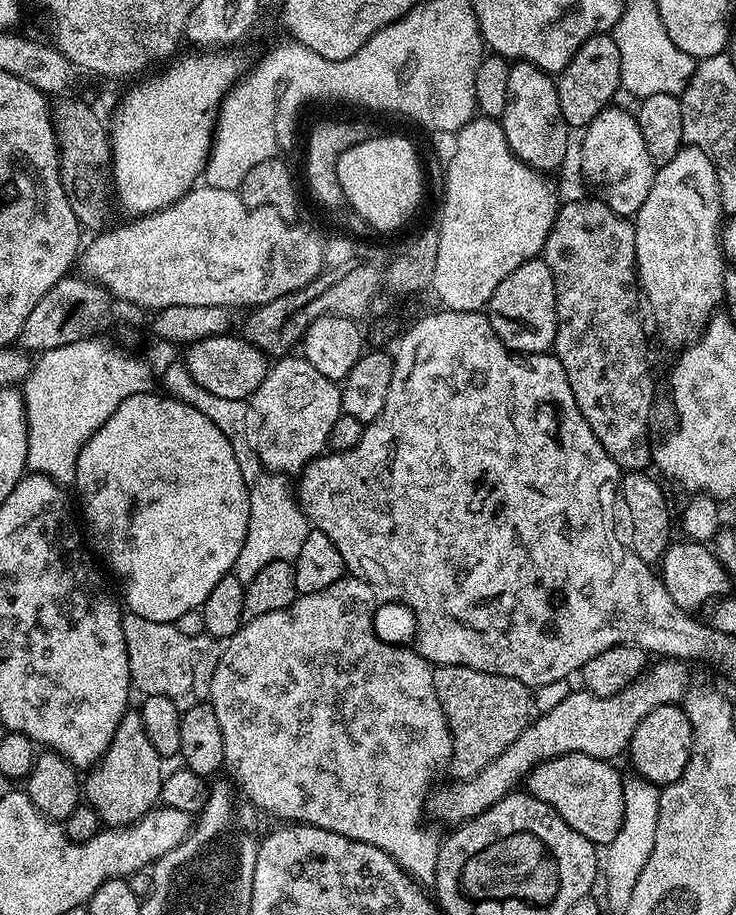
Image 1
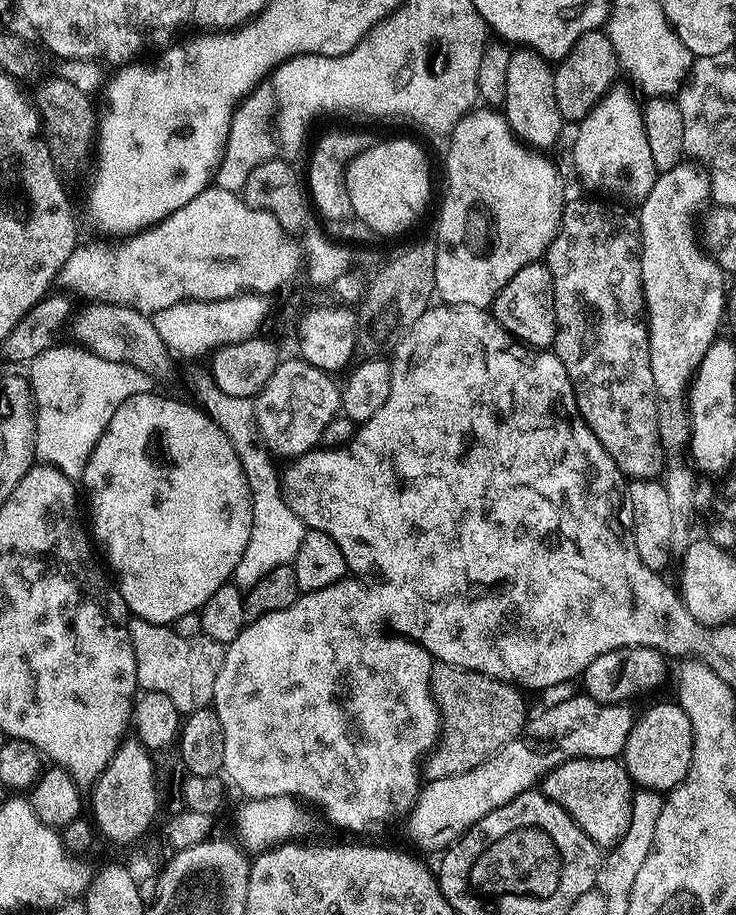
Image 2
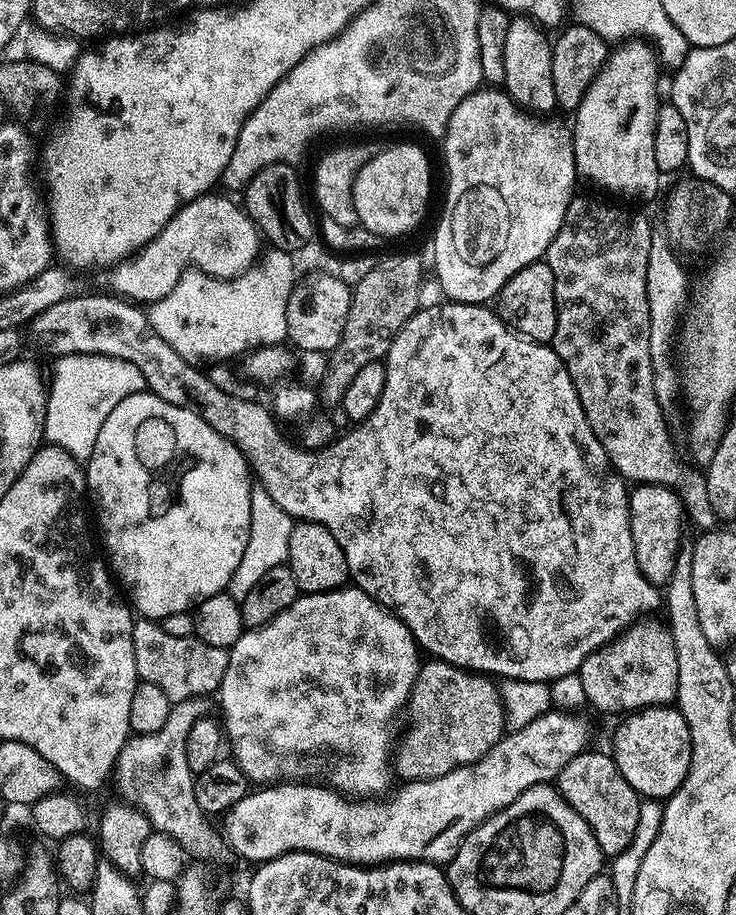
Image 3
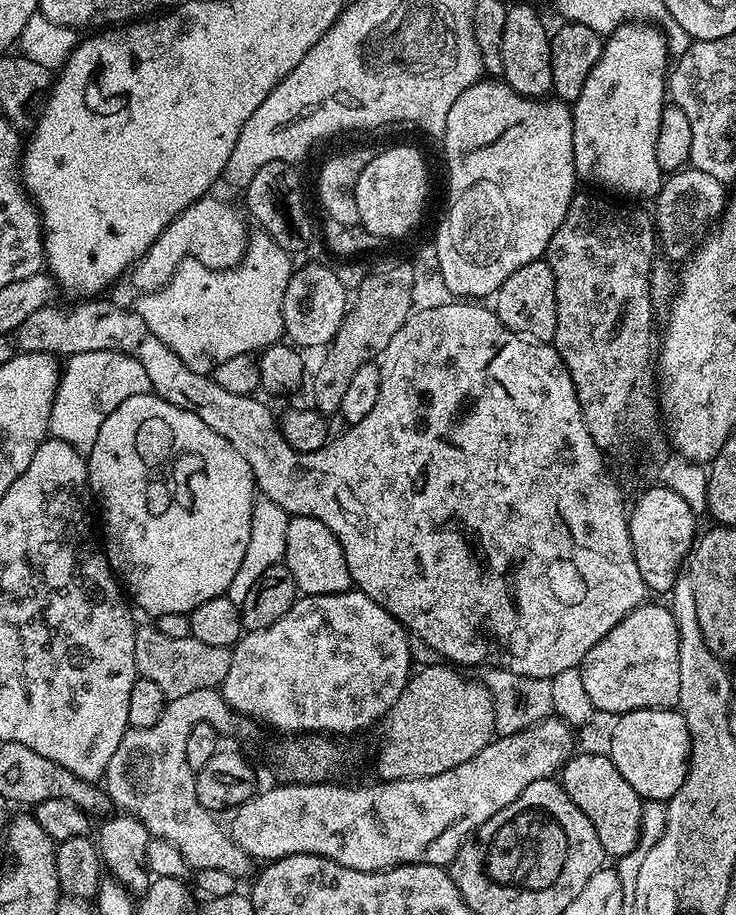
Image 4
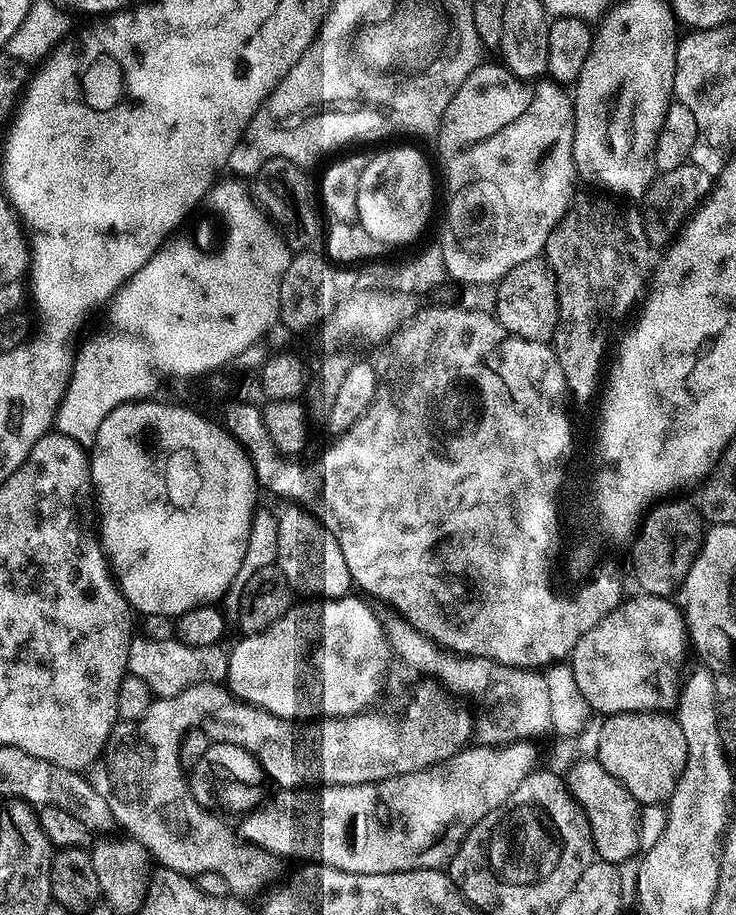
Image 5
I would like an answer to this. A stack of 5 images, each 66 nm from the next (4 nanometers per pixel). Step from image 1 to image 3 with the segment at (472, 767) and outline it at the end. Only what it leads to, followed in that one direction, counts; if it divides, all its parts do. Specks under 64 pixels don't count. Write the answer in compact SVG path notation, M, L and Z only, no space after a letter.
M428 658L421 663L410 704L410 712L416 715L416 725L394 764L399 779L401 776L404 782L438 778L442 774L450 774L450 770L478 762L506 732L504 699L497 681L467 668L447 664L445 660Z

